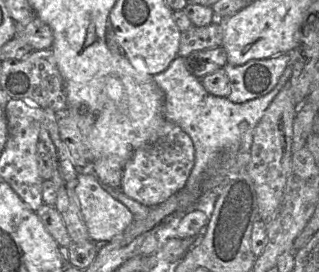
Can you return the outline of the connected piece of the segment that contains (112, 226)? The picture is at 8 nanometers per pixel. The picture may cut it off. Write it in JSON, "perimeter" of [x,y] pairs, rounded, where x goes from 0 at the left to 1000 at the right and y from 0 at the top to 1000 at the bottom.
{"perimeter":[[[251,632],[238,717],[282,875],[301,897],[345,890],[420,805],[414,779],[354,728],[295,636]]]}

